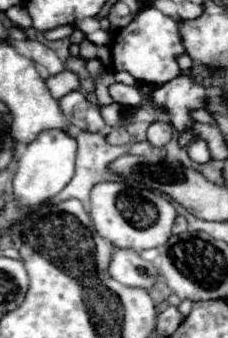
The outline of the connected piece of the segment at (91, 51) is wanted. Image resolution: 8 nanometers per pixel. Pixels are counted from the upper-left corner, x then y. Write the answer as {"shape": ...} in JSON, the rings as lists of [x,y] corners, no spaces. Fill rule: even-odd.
{"shape":[[[84,38],[82,44],[80,44],[80,54],[82,54],[82,58],[100,58],[106,64],[108,46],[96,46],[88,38]]]}

